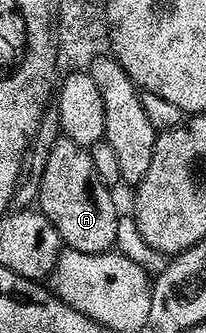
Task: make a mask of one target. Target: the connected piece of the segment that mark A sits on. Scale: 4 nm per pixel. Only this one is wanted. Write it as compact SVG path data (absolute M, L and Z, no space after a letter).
M64 138L58 140L58 144L49 152L45 173L39 176L40 211L44 212L55 230L59 230L61 243L66 249L82 251L87 255L112 253L117 242L117 204L111 197L105 196L104 187L97 185L92 155L75 142Z

